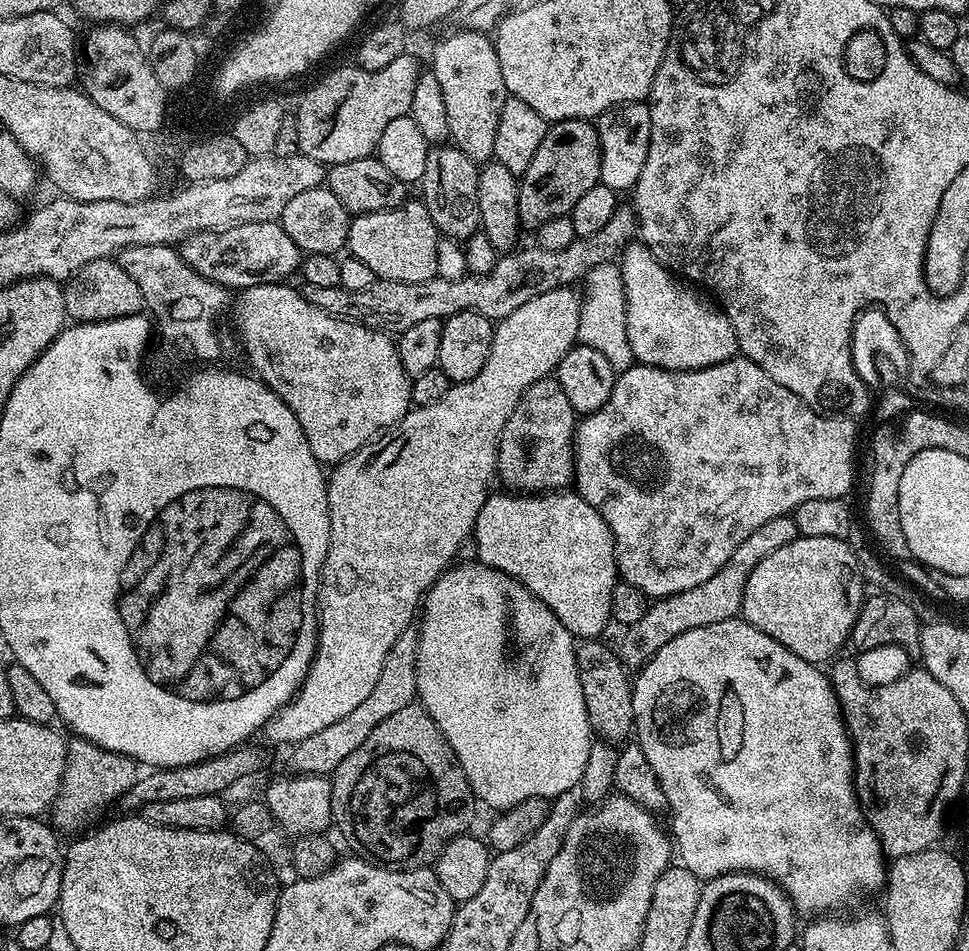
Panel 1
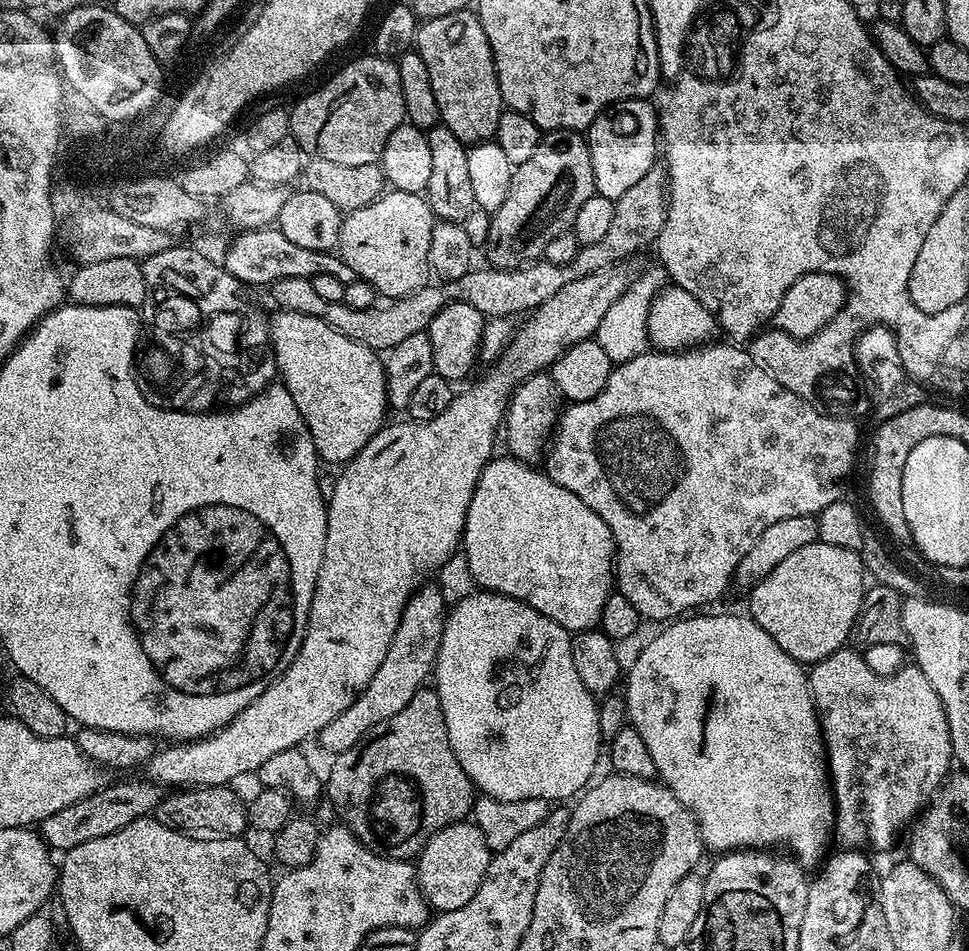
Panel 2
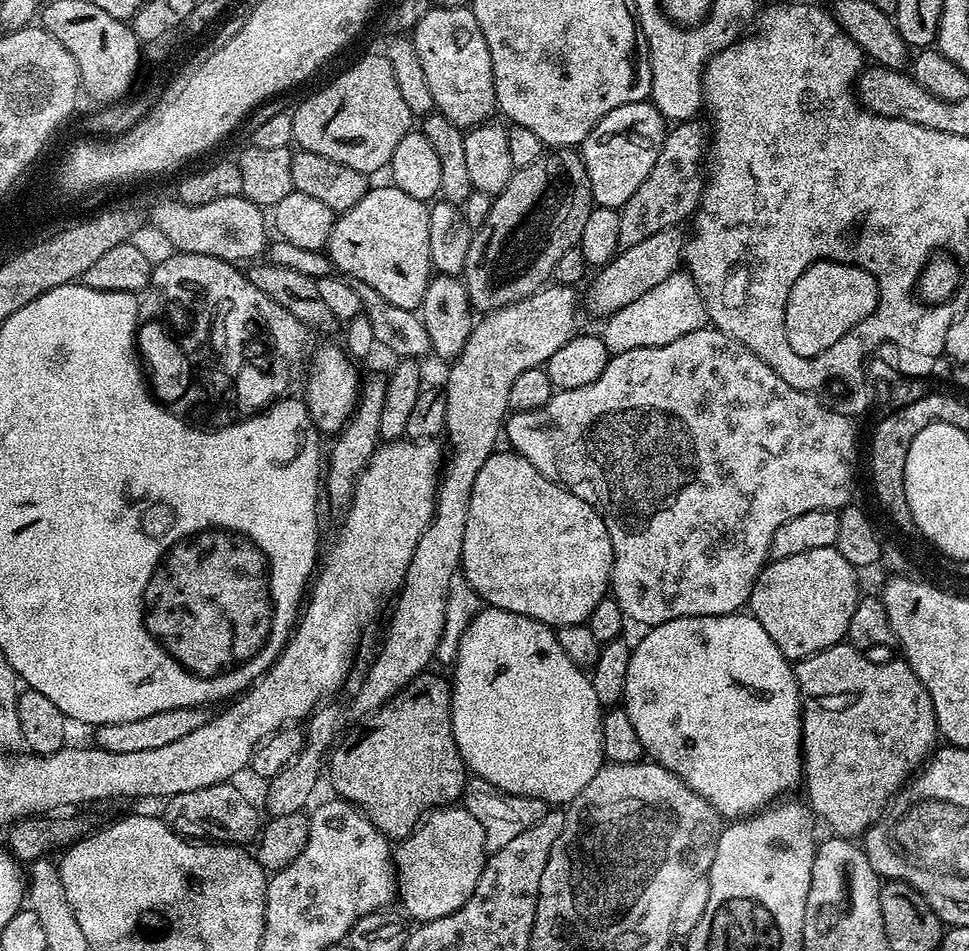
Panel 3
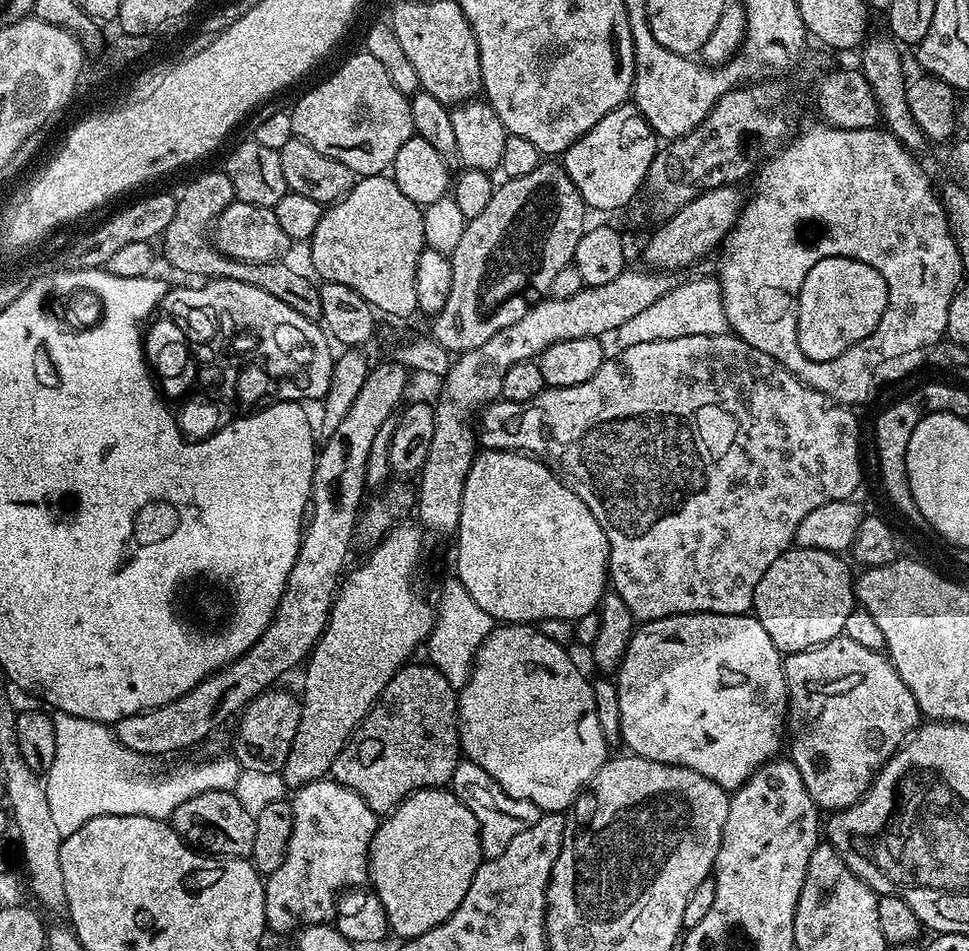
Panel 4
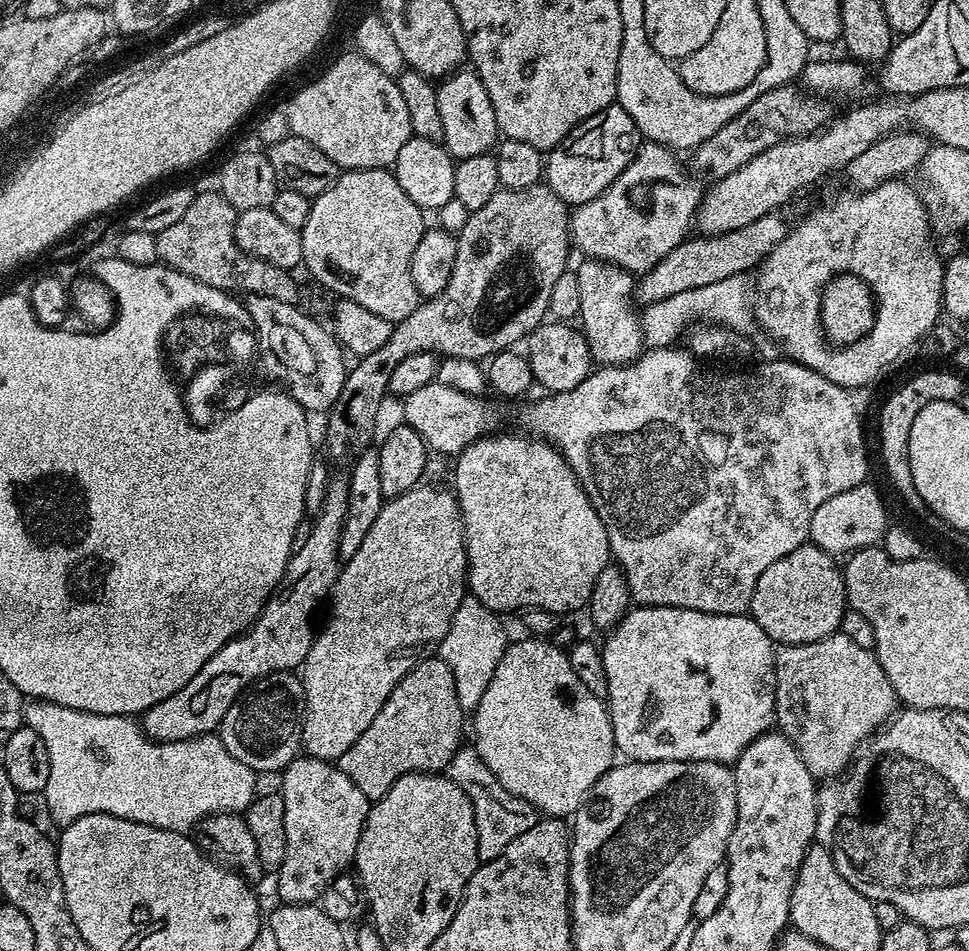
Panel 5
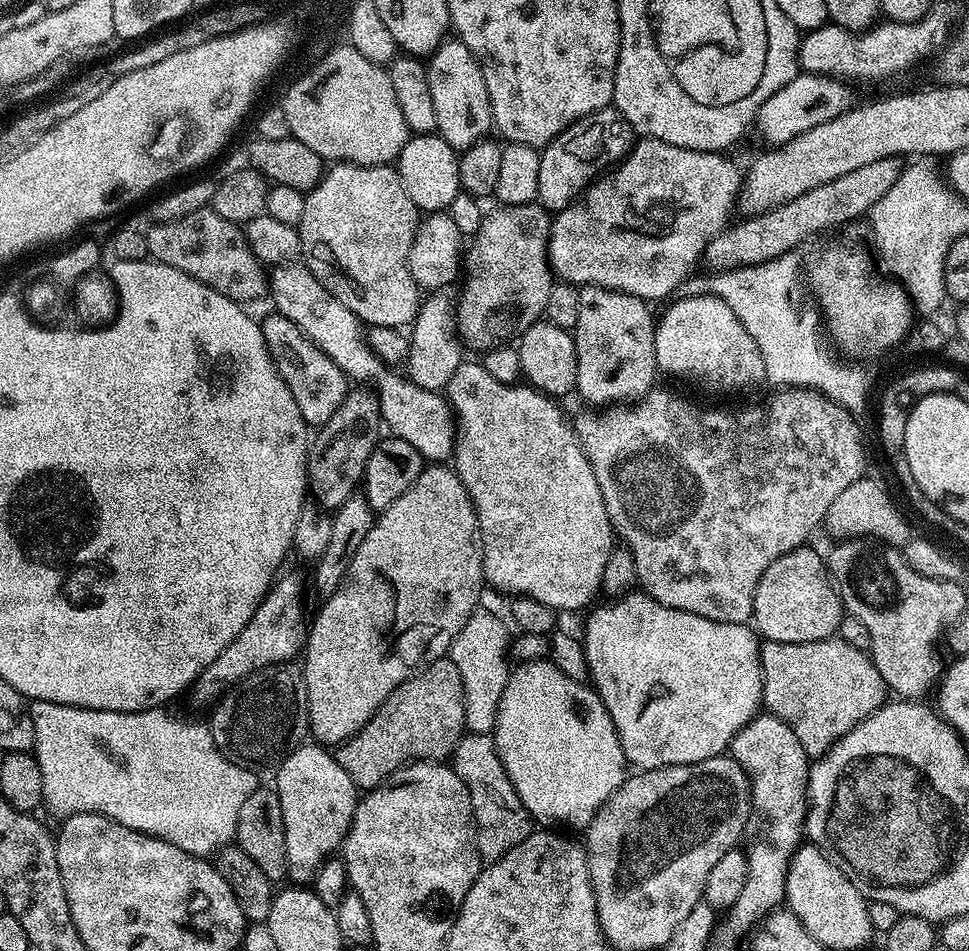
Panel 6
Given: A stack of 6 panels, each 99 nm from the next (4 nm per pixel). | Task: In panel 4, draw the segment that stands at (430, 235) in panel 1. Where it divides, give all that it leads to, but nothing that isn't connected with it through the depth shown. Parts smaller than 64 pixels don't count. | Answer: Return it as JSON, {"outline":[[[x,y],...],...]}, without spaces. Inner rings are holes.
{"outline":[[[391,175],[365,176],[342,199],[325,207],[310,241],[312,268],[321,281],[342,282],[350,290],[358,290],[377,313],[388,316],[408,316],[417,311],[418,294],[414,290],[414,274],[418,270],[418,258],[424,253],[421,205],[410,202],[393,182]]]}

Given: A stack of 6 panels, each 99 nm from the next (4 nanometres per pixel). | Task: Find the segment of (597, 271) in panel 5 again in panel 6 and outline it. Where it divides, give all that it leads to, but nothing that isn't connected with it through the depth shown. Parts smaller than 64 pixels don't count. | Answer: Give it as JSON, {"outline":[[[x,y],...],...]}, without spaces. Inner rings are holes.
{"outline":[[[585,284],[580,288],[580,301],[578,302],[578,322],[574,329],[576,342],[576,375],[575,391],[580,392],[584,400],[596,402],[598,406],[604,406],[607,400],[618,400],[620,402],[626,396],[631,398],[641,397],[653,387],[652,382],[658,377],[656,367],[656,324],[654,316],[645,301],[637,296],[631,296],[614,288],[599,288],[594,284]]]}

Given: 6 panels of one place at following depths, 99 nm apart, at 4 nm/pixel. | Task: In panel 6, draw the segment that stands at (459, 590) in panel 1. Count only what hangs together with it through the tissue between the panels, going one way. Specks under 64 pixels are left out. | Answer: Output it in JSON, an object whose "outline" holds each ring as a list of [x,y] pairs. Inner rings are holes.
{"outline":[[[535,658],[517,663],[508,673],[508,681],[501,692],[501,700],[498,702],[496,710],[496,724],[494,727],[494,739],[496,741],[496,753],[522,802],[526,806],[529,816],[540,820],[557,820],[560,824],[580,824],[587,826],[594,817],[596,812],[602,807],[604,801],[608,800],[620,788],[626,779],[626,761],[624,751],[620,745],[620,739],[616,733],[614,722],[606,710],[606,706],[600,700],[600,695],[596,693],[595,687],[588,684],[579,684],[574,682],[574,678],[566,678],[558,666],[554,666],[551,659]]]}

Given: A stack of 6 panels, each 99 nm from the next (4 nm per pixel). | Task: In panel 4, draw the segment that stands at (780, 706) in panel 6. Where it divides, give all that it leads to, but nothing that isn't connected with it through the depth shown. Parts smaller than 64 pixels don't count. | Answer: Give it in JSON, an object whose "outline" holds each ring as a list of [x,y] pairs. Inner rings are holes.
{"outline":[[[843,634],[809,652],[785,655],[784,677],[788,687],[786,748],[792,751],[790,759],[798,766],[810,798],[817,809],[828,808],[829,813],[857,804],[872,785],[873,776],[922,723],[920,707],[914,702],[914,694],[910,694],[910,686],[902,682],[884,652],[866,650],[866,646],[850,642]]]}

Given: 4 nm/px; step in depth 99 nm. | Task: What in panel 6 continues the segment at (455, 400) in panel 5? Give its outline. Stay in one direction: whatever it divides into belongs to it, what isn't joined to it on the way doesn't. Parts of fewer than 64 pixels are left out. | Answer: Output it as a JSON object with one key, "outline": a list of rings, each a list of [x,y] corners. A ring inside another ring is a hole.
{"outline":[[[297,262],[273,267],[270,300],[276,303],[275,311],[297,324],[344,371],[349,381],[374,385],[380,398],[383,423],[391,435],[409,442],[428,462],[444,462],[453,455],[457,425],[451,404],[441,393],[423,390],[401,373],[400,377],[396,373],[399,371],[383,364],[370,350],[362,321],[349,308],[342,306],[342,302],[316,280],[316,275],[307,266]]]}

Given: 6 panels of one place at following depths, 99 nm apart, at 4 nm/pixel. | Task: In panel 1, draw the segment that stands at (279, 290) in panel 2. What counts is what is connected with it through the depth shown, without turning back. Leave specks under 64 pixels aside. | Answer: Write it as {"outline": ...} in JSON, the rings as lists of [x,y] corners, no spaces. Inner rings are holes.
{"outline":[[[618,206],[614,210],[614,218],[610,218],[610,222],[606,222],[606,226],[598,230],[598,234],[581,236],[570,242],[566,250],[521,247],[519,250],[501,255],[489,273],[469,274],[458,278],[458,282],[446,282],[446,278],[436,275],[434,279],[426,282],[381,280],[361,292],[348,292],[342,287],[309,284],[304,284],[302,291],[305,298],[314,302],[314,306],[326,310],[326,314],[341,316],[343,320],[355,320],[389,334],[410,330],[410,326],[415,326],[417,322],[423,322],[426,318],[444,320],[459,312],[477,312],[490,321],[499,322],[514,314],[518,306],[530,302],[530,298],[546,294],[546,290],[567,288],[583,281],[588,272],[594,270],[594,266],[615,261],[637,236],[635,211],[628,206]]]}

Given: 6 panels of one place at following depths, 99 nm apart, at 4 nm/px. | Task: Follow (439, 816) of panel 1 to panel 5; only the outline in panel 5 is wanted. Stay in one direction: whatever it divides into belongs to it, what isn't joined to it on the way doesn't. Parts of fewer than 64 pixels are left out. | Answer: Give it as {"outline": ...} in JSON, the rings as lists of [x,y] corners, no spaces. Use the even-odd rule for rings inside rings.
{"outline":[[[429,658],[414,665],[406,674],[406,678],[402,678],[398,686],[394,686],[382,710],[374,714],[374,722],[370,722],[370,726],[362,730],[362,738],[358,738],[358,742],[354,742],[354,746],[350,746],[350,750],[340,756],[338,767],[342,774],[350,778],[350,782],[354,782],[354,786],[358,786],[358,790],[362,790],[362,794],[368,796],[369,801],[375,802],[381,800],[390,790],[390,786],[394,786],[394,782],[406,774],[443,773],[456,751],[461,748],[463,740],[460,739],[463,736],[466,736],[466,712],[458,704],[454,674],[446,662],[439,658]]]}

